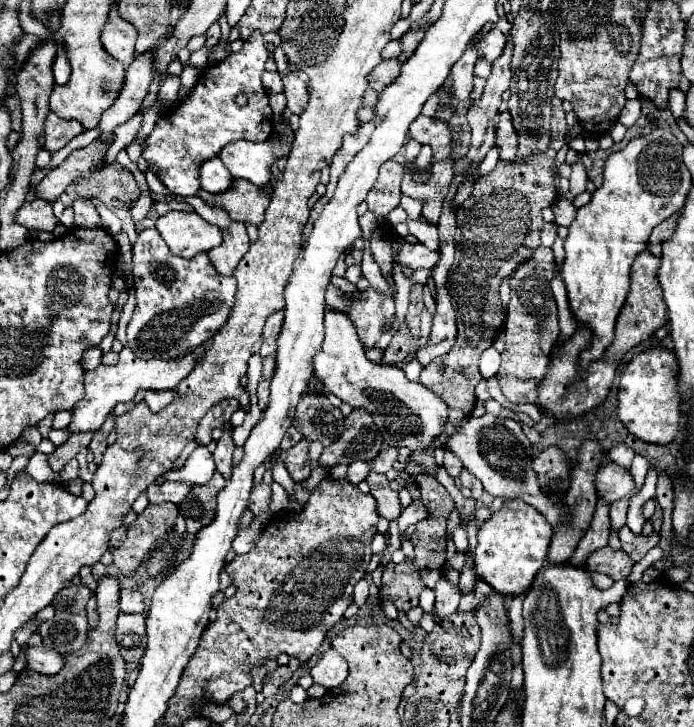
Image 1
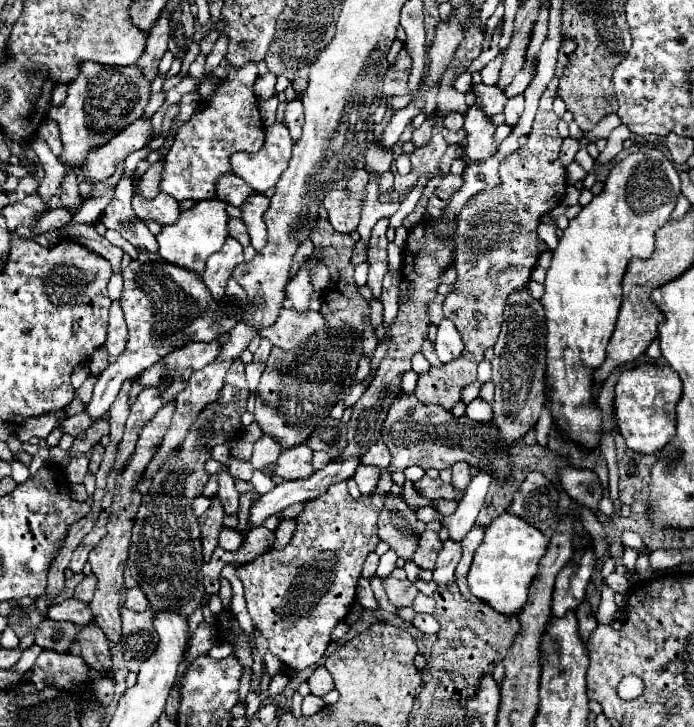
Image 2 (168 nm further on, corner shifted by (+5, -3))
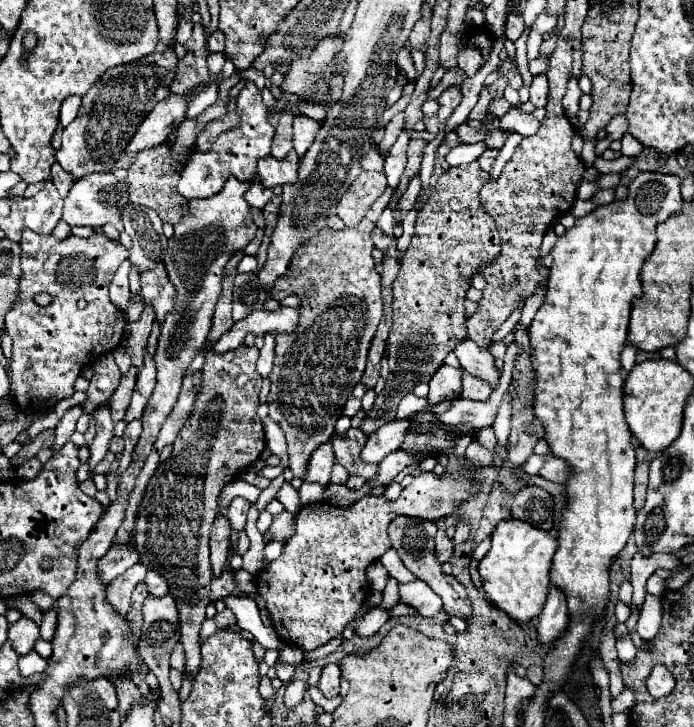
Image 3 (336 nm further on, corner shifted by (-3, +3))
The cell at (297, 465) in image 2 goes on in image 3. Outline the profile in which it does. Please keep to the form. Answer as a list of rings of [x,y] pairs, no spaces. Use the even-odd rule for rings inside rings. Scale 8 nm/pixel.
[[[326,442],[322,446],[318,446],[310,460],[308,460],[308,468],[306,468],[306,474],[304,478],[308,482],[322,482],[322,484],[328,484],[330,482],[330,472],[332,472],[332,464],[334,464],[334,452],[332,452],[332,446]]]

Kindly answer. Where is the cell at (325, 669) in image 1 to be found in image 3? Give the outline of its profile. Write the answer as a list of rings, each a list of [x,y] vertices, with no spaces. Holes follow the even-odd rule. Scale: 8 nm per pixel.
[[[326,664],[322,668],[318,688],[322,690],[322,694],[326,698],[334,698],[340,694],[340,668],[338,668],[338,664]]]

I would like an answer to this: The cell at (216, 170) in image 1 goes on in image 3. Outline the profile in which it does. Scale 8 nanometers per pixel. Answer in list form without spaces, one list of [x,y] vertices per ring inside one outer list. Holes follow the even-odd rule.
[[[252,180],[250,188],[248,188],[246,194],[244,194],[246,202],[248,202],[250,206],[254,206],[254,208],[260,208],[260,210],[262,210],[262,206],[266,206],[266,202],[272,200],[272,196],[274,196],[274,192],[272,192],[270,188],[262,186],[260,180]]]

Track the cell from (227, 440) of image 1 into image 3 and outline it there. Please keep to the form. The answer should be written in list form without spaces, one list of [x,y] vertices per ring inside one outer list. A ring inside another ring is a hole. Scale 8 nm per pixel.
[[[234,498],[232,504],[228,506],[228,520],[230,520],[230,526],[232,526],[236,532],[246,526],[248,508],[250,508],[250,502],[248,502],[246,498]]]

